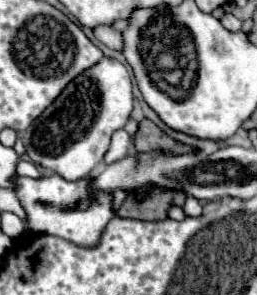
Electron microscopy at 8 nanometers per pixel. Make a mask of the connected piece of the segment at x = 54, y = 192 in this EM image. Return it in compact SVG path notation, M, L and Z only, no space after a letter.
M51 175L45 179L29 179L29 177L19 177L19 187L17 187L17 197L27 211L27 227L33 233L39 235L57 235L61 239L67 239L75 245L81 247L91 247L99 243L101 231L105 225L115 217L111 213L111 195L97 195L95 203L87 211L75 211L75 203L87 195L87 179L67 183L59 175Z

